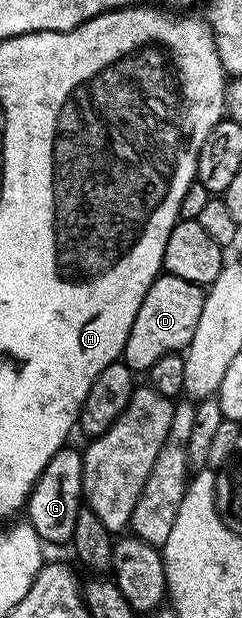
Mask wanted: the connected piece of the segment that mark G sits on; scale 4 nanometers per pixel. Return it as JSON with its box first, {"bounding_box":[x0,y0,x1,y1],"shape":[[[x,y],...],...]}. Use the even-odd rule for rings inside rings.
{"bounding_box":[26,448,84,543],"shape":[[[65,448],[58,451],[38,476],[31,496],[28,497],[26,520],[34,528],[41,542],[71,543],[74,536],[74,524],[78,520],[78,512],[82,508],[84,497],[84,456],[79,449]]]}

